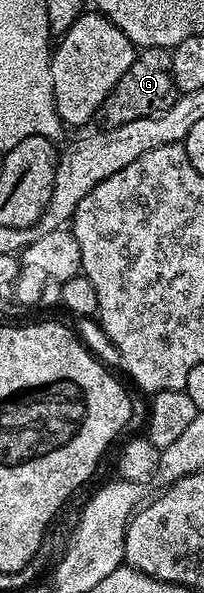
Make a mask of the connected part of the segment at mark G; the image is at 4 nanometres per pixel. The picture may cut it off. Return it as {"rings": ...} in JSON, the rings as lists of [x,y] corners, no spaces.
{"rings":[[[145,47],[136,54],[135,60],[125,75],[117,81],[112,91],[105,97],[97,116],[97,123],[102,130],[117,129],[128,121],[137,121],[137,117],[157,115],[169,109],[177,97],[171,51],[166,47]]]}

